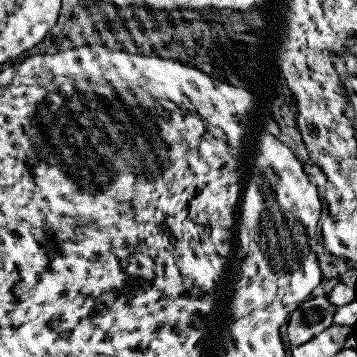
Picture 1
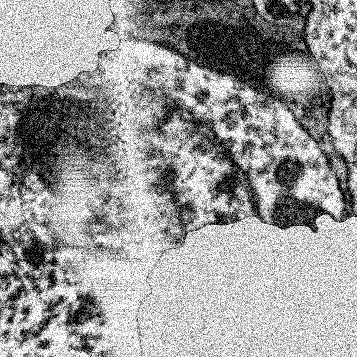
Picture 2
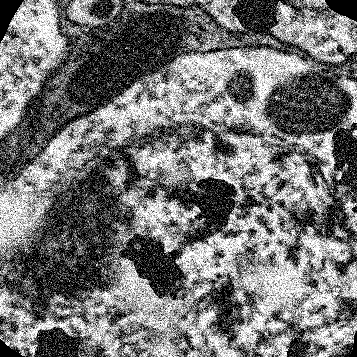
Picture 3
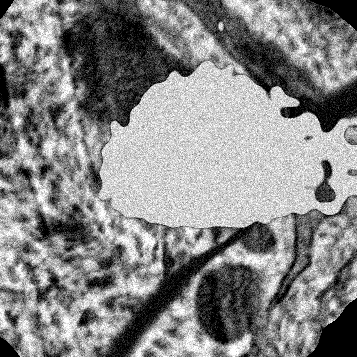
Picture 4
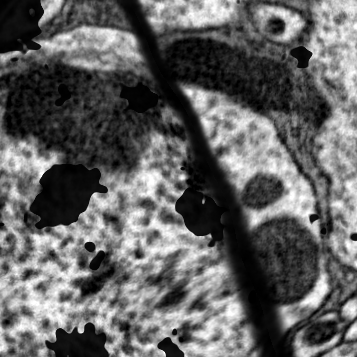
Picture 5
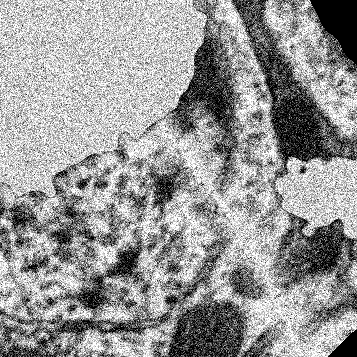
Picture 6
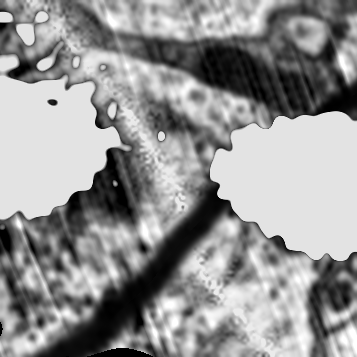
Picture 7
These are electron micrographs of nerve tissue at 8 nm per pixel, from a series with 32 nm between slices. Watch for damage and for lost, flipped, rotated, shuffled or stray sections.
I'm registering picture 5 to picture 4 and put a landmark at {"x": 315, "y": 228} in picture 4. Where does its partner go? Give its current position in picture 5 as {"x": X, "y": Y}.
{"x": 309, "y": 147}

